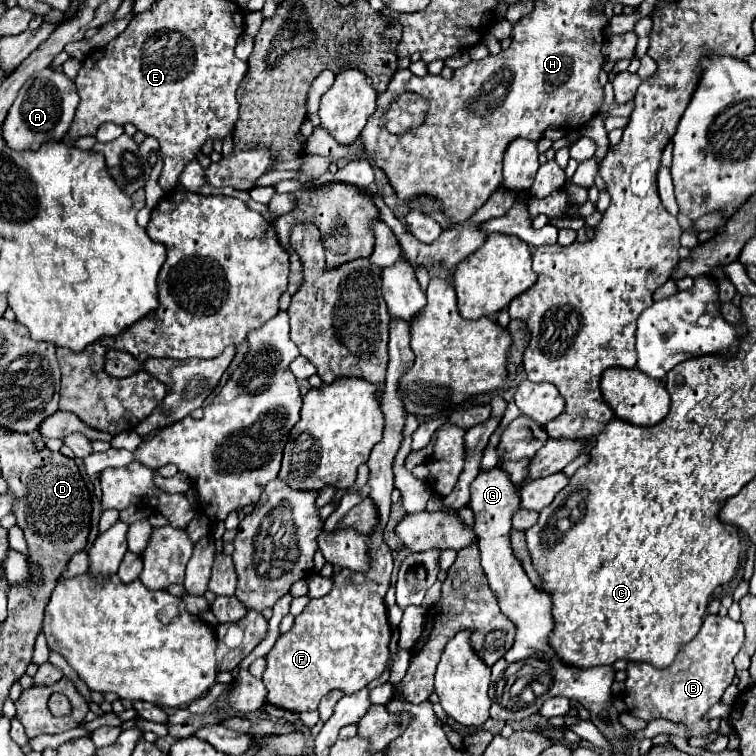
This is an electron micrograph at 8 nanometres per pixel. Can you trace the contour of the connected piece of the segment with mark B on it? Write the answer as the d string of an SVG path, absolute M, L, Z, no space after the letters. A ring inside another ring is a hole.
M705 615L697 637L677 653L673 665L667 669L653 669L647 663L629 663L623 695L627 713L643 721L669 719L673 723L683 723L693 737L711 735L705 715L721 699L727 685L731 685L735 677L733 657L741 649L743 639L741 623L729 617Z

